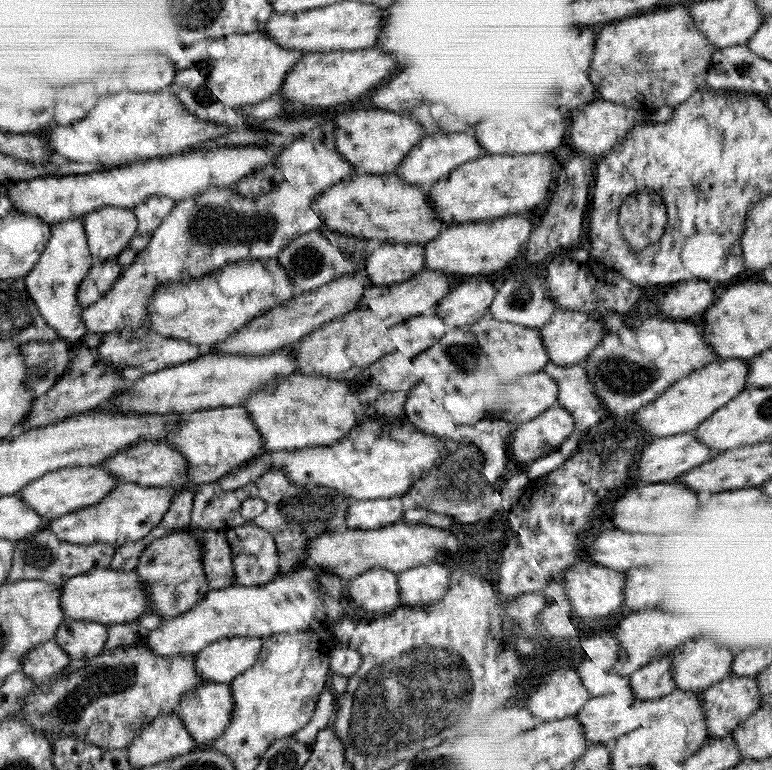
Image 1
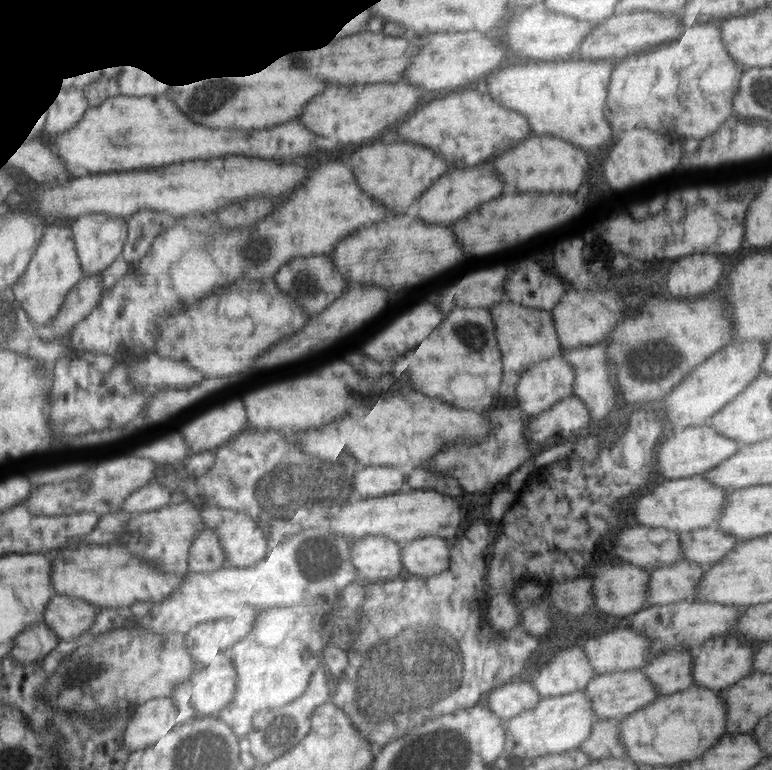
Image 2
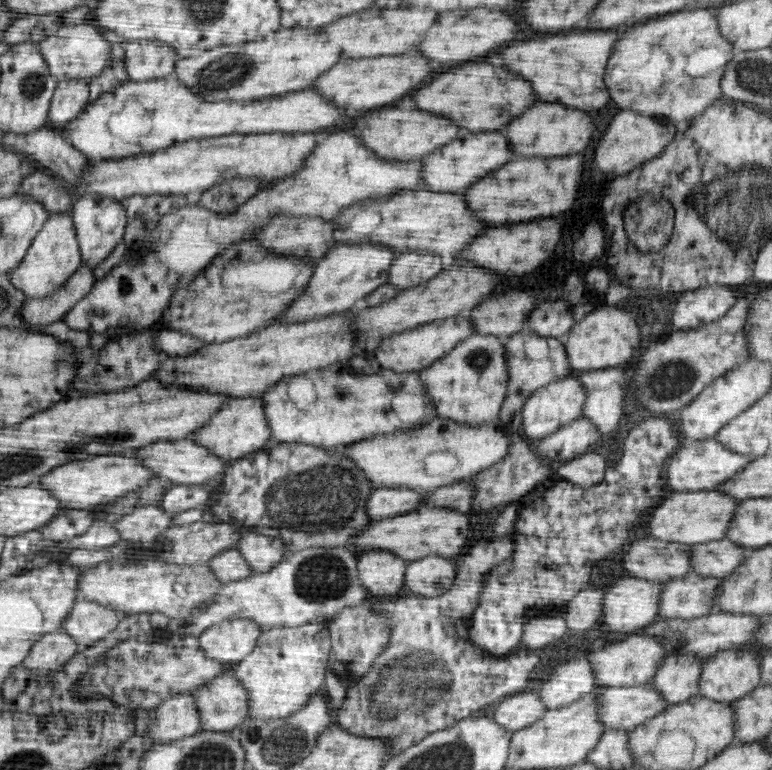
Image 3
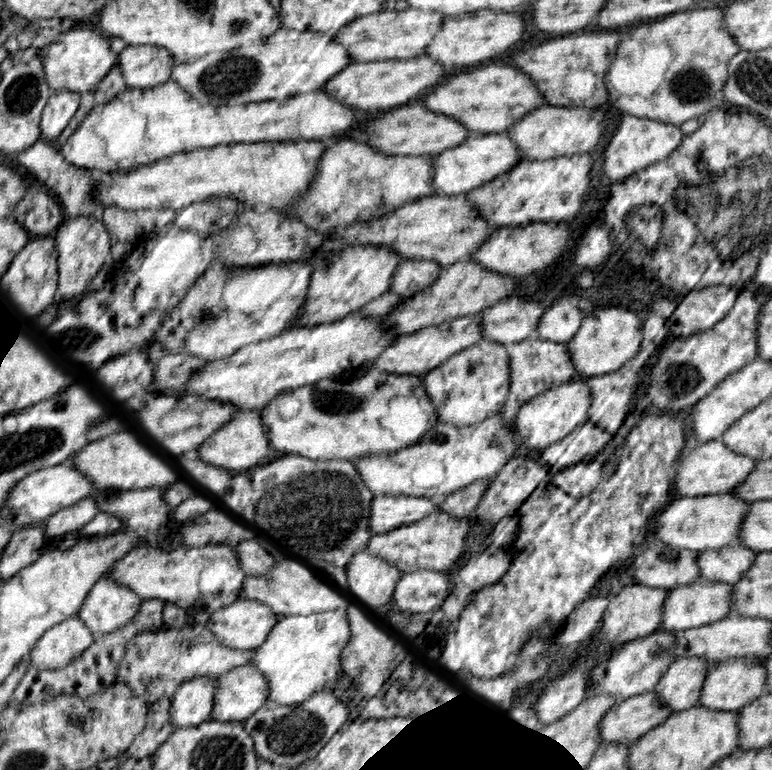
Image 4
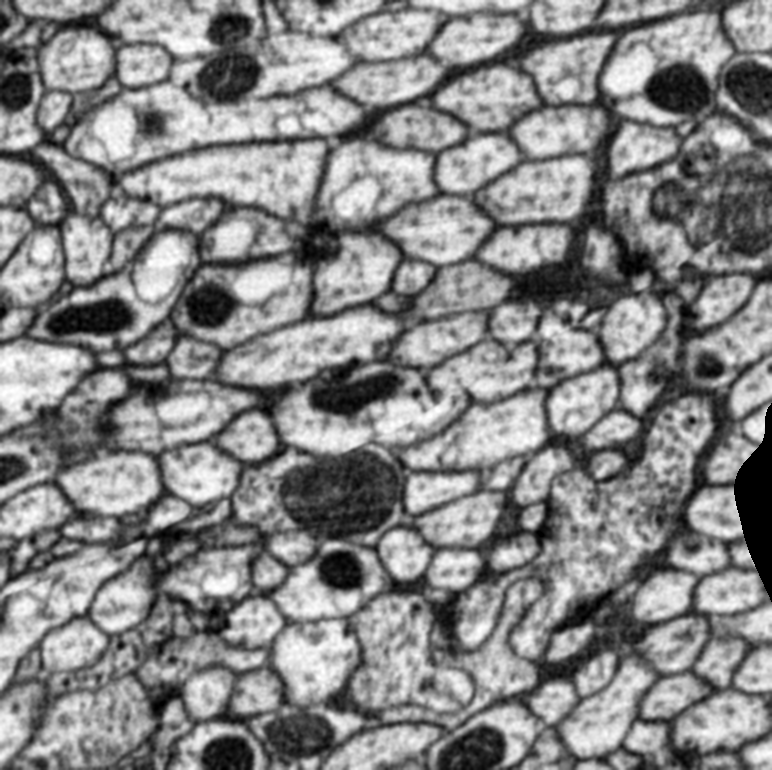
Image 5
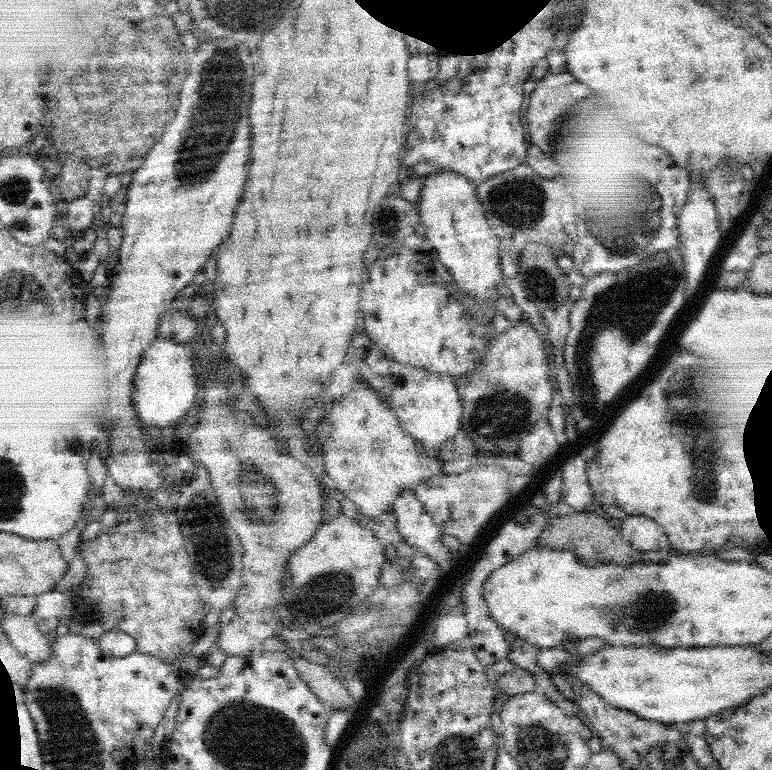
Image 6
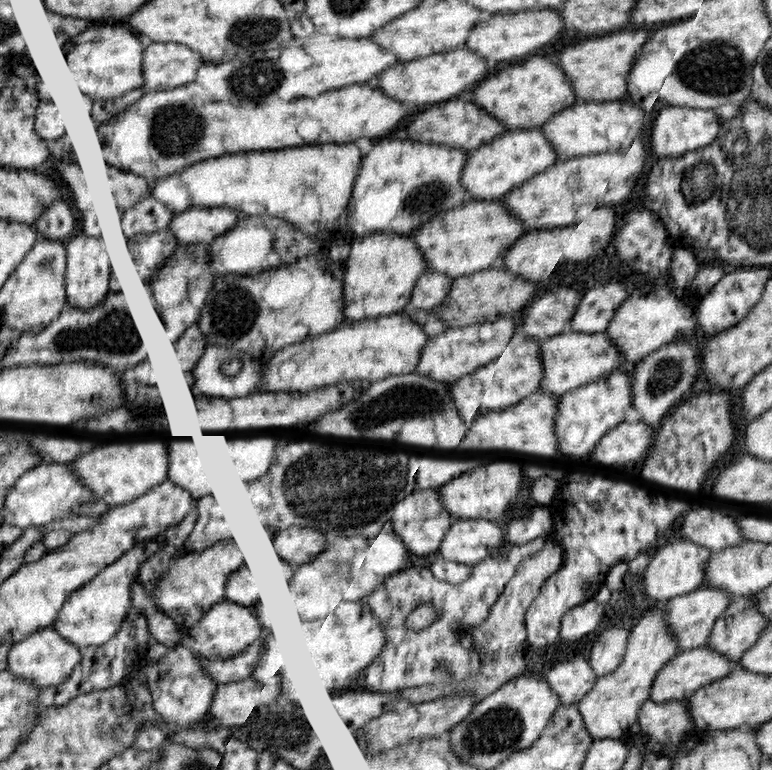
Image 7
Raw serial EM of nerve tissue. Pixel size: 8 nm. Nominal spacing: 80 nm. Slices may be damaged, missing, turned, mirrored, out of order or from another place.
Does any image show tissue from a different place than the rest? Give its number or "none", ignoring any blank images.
6

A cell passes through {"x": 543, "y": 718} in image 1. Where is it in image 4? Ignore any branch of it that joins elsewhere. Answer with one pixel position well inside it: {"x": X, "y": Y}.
{"x": 569, "y": 693}

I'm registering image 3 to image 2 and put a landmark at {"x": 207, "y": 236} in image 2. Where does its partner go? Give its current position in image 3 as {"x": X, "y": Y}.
{"x": 205, "y": 210}

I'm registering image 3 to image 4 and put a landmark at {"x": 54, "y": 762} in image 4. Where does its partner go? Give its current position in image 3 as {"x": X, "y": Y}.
{"x": 49, "y": 768}

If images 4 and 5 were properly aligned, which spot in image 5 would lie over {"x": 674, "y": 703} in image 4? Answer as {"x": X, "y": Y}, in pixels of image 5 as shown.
{"x": 697, "y": 686}

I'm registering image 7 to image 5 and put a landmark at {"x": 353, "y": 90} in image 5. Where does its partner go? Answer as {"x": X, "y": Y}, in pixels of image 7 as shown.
{"x": 377, "y": 92}

